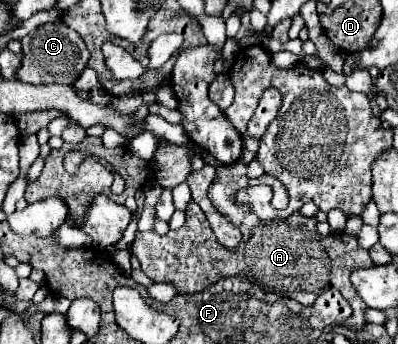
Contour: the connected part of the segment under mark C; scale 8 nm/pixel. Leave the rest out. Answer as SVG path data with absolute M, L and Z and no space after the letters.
M61 21L39 25L27 37L21 39L21 45L23 45L23 65L17 71L17 77L19 81L31 85L41 85L41 83L73 85L89 61L89 49L85 41Z

